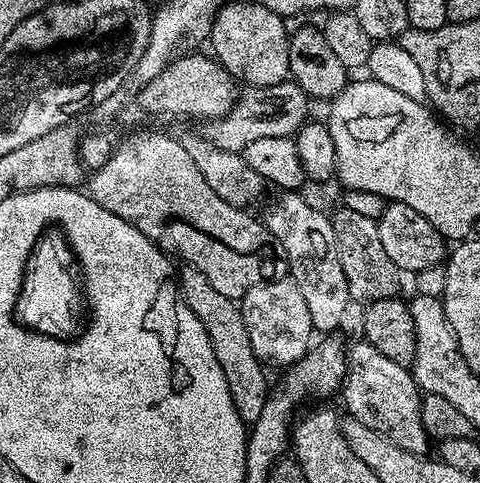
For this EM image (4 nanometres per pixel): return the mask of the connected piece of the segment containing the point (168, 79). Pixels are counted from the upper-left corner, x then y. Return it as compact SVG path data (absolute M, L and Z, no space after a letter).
M188 51L174 58L173 61L169 61L166 71L162 71L162 75L158 75L158 79L154 79L153 82L146 83L146 87L142 87L135 104L140 105L142 112L157 113L160 117L201 117L201 122L204 123L224 117L236 106L238 82L231 73L226 71L226 67L220 65L215 56L207 56L203 57L200 51Z

